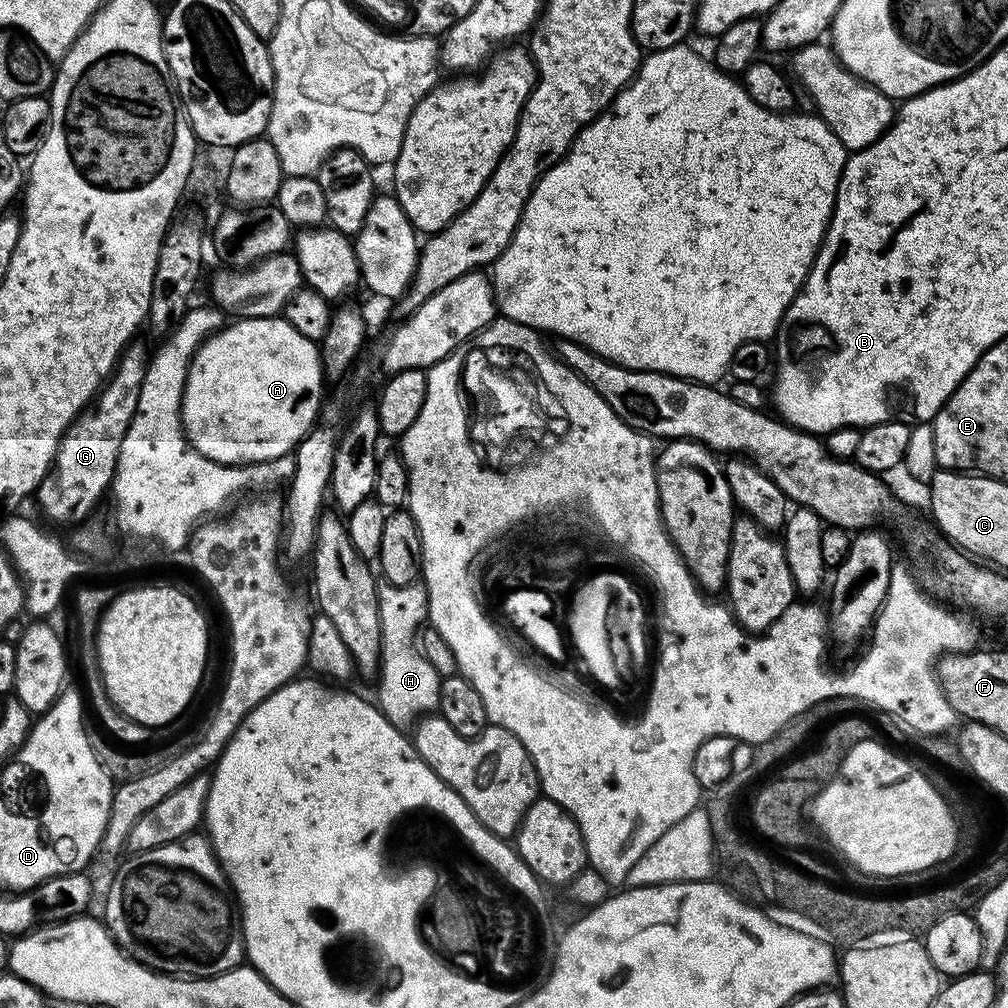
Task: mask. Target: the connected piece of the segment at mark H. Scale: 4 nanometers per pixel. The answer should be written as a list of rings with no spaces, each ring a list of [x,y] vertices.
[[[384,582],[377,587],[376,593],[382,622],[382,646],[378,673],[380,685],[376,688],[374,700],[380,713],[395,728],[408,730],[440,707],[442,672],[416,649],[416,631],[419,630],[420,623],[428,620],[428,591],[420,582],[406,586]]]

